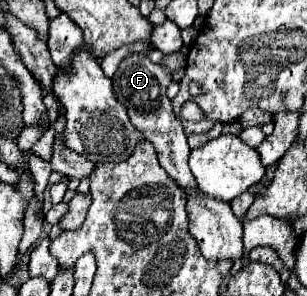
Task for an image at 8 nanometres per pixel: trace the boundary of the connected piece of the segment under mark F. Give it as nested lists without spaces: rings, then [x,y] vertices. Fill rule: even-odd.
[[[129,54],[121,60],[119,70],[113,74],[113,92],[121,104],[127,106],[129,118],[139,128],[147,140],[153,144],[157,152],[159,164],[165,168],[165,172],[185,190],[197,190],[197,182],[187,166],[187,156],[189,156],[189,144],[183,132],[181,122],[173,114],[171,100],[167,98],[167,86],[171,82],[171,74],[167,74],[159,64],[153,64],[147,56],[143,54]]]

